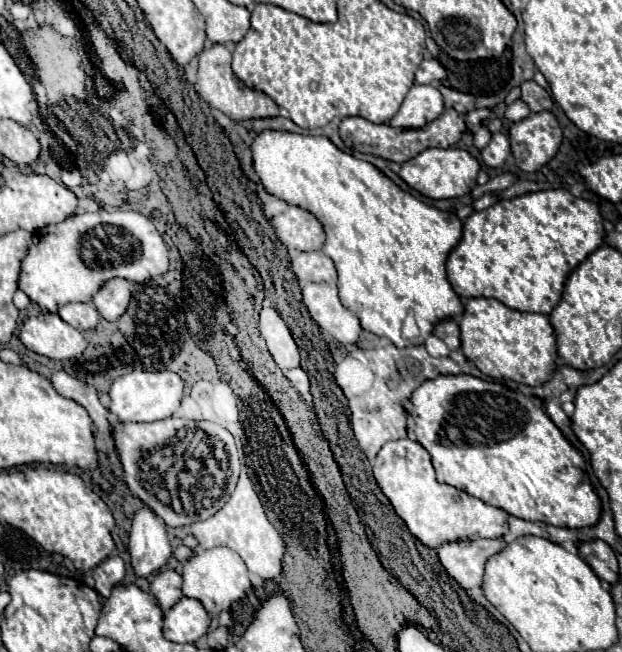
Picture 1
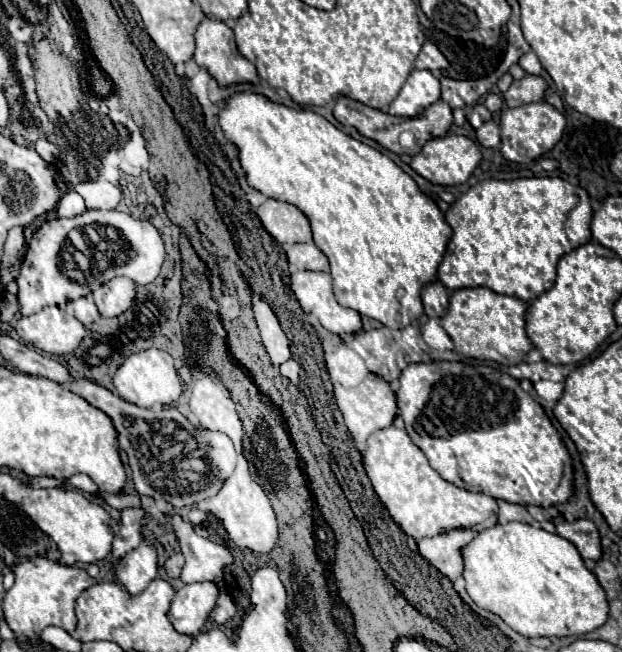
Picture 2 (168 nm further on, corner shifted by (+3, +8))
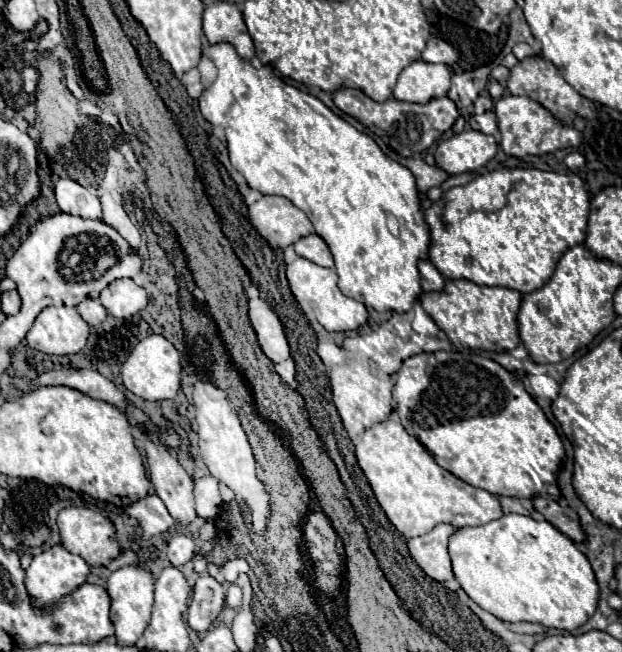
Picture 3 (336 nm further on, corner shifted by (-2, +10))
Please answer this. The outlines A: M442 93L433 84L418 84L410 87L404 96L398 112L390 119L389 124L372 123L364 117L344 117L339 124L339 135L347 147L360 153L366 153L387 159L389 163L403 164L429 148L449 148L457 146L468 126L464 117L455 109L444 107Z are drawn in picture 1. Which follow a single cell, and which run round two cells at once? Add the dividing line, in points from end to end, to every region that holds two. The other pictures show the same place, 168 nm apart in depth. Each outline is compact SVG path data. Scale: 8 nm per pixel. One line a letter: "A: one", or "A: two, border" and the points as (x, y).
A: two, border (445, 109), (435, 118), (418, 128), (401, 128), (388, 124)

